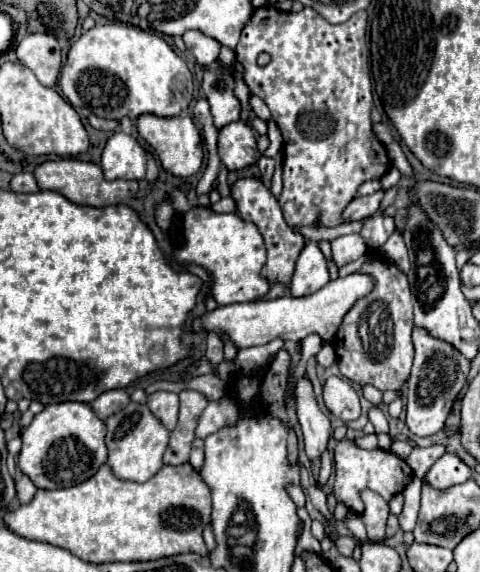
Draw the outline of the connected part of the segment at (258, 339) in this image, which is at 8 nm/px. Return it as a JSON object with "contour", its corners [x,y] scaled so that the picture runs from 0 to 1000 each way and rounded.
{"contour":[[[733,477],[721,484],[704,484],[700,491],[688,491],[667,509],[642,519],[579,519],[571,526],[525,526],[525,530],[500,530],[500,533],[471,533],[454,537],[446,544],[433,544],[425,554],[413,554],[404,561],[404,575],[429,575],[450,582],[475,582],[496,610],[525,607],[525,603],[550,603],[575,589],[625,596],[646,582],[663,582],[675,596],[692,596],[717,551],[725,540],[758,516],[767,516],[779,502],[779,491],[771,481]]]}

